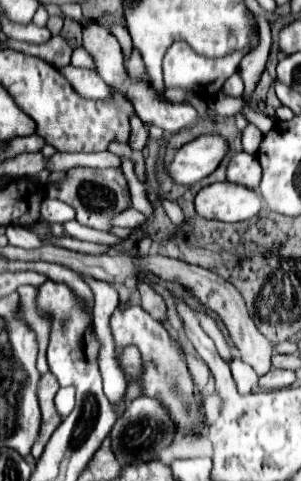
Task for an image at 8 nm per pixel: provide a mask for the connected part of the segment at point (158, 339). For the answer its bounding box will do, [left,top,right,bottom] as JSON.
[110,305,204,433]

